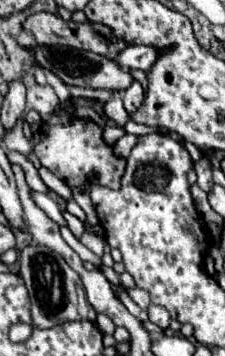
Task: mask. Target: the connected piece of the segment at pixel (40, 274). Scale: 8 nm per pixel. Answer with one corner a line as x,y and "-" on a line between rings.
25,246
19,252
21,278
31,296
31,314
33,326
51,328
55,324
63,324
67,320
95,320
95,310
85,300
85,288
79,280
79,274
69,268
69,264
47,246

